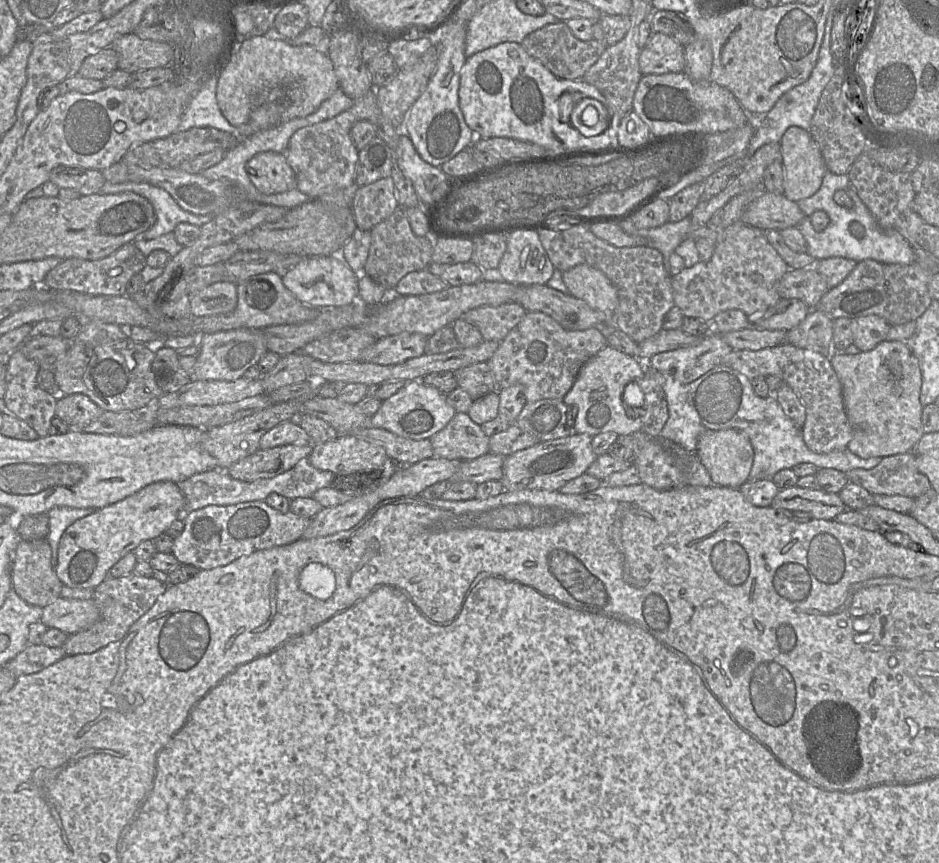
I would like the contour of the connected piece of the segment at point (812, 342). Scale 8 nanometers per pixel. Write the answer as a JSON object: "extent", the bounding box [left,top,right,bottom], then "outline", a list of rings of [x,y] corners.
{"extent":[784,309,835,358],"outline":[[[811,309],[802,322],[786,332],[784,343],[830,358],[835,354],[832,340],[833,320],[821,310]]]}

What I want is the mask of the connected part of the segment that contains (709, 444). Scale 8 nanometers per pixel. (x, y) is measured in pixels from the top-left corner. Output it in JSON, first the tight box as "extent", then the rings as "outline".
{"extent":[695,428,754,488],"outline":[[[734,428],[707,431],[699,437],[695,453],[716,486],[739,488],[747,482],[754,452],[744,431]]]}

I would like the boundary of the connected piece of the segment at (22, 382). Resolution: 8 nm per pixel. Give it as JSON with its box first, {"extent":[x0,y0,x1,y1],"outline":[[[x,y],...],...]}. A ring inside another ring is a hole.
{"extent":[1,349,57,437],"outline":[[[16,349],[7,356],[6,390],[1,405],[8,412],[30,425],[39,437],[50,435],[51,420],[55,415],[57,398],[41,389],[37,383],[40,366]]]}

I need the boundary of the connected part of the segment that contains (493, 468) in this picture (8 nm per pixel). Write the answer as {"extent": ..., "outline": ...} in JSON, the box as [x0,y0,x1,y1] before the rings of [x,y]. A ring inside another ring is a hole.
{"extent":[449,453,507,485],"outline":[[[487,453],[474,460],[462,461],[449,482],[468,481],[477,485],[503,477],[503,465],[507,456]]]}

